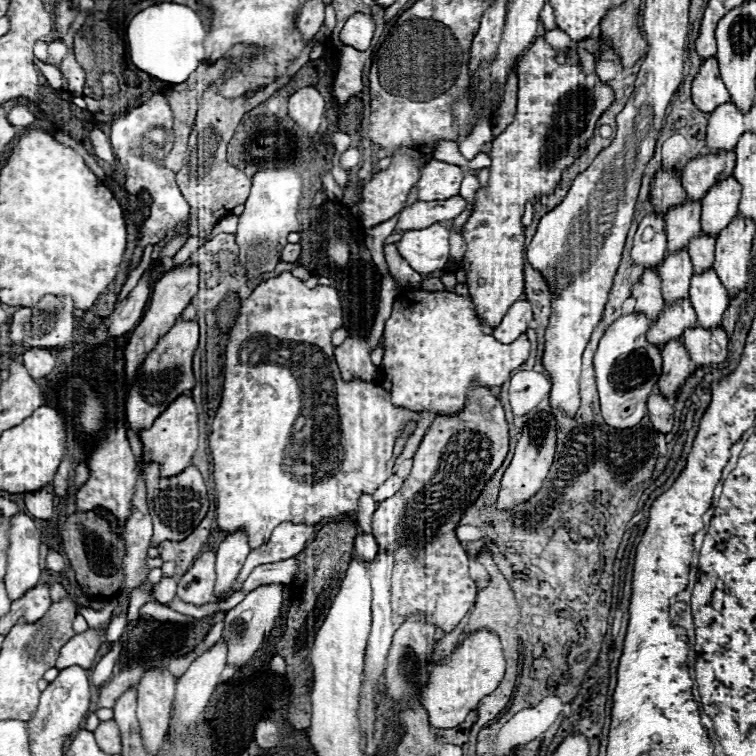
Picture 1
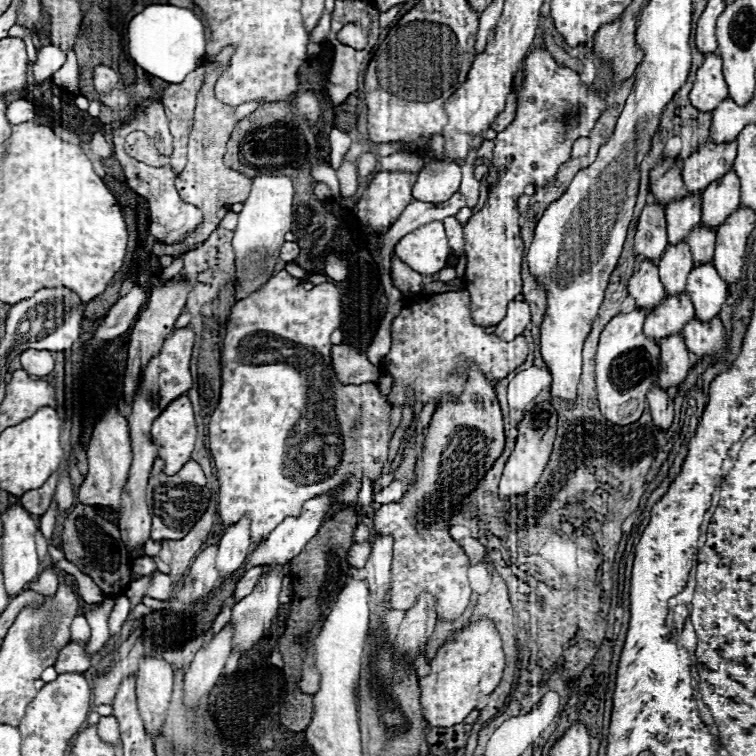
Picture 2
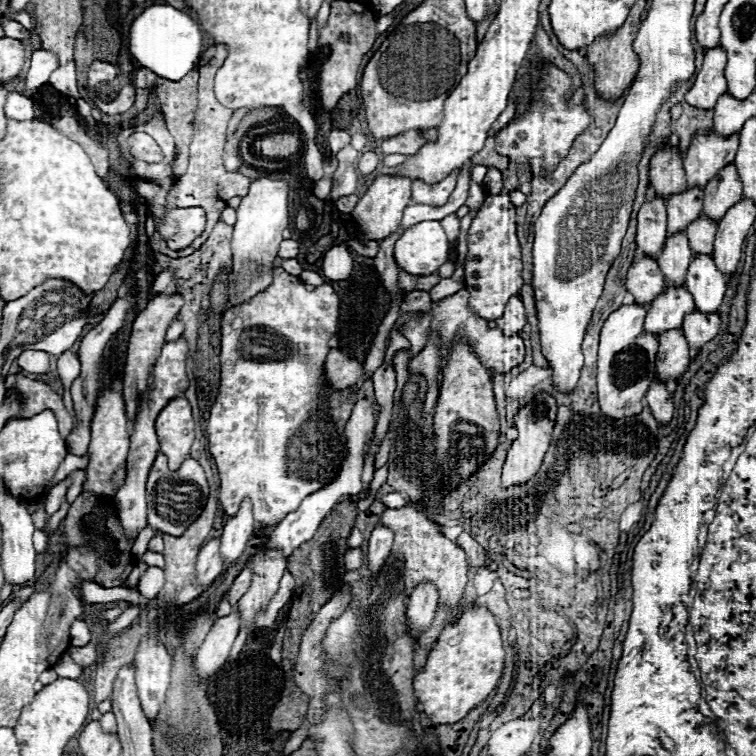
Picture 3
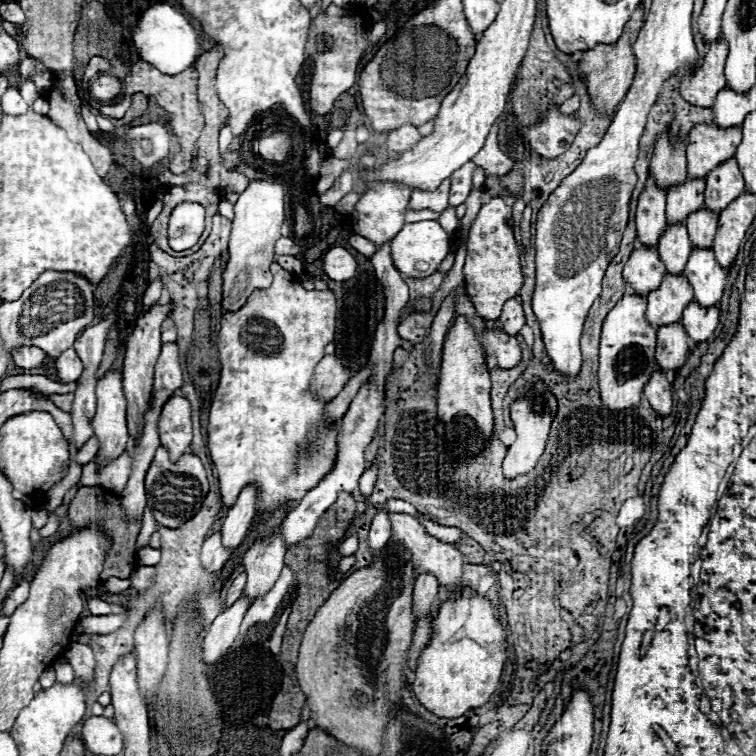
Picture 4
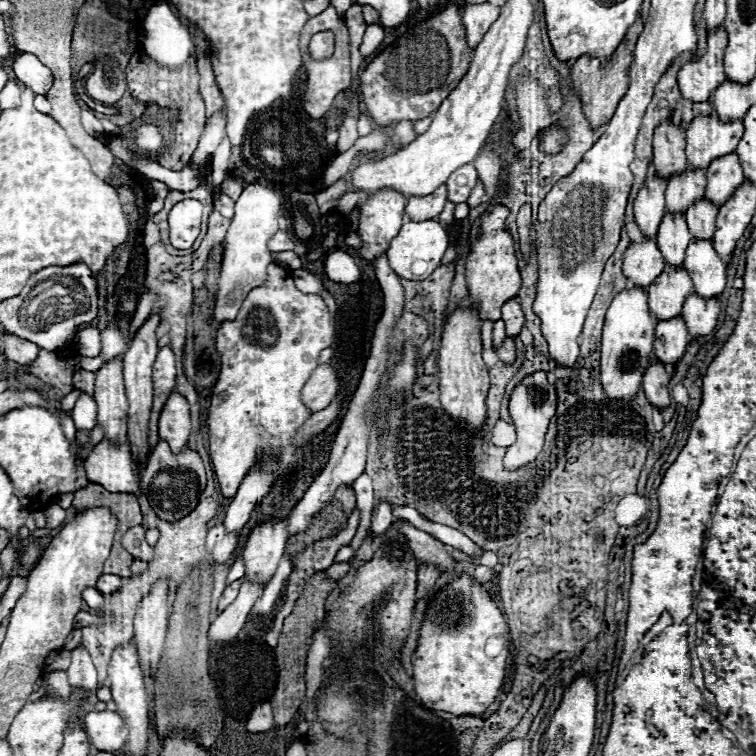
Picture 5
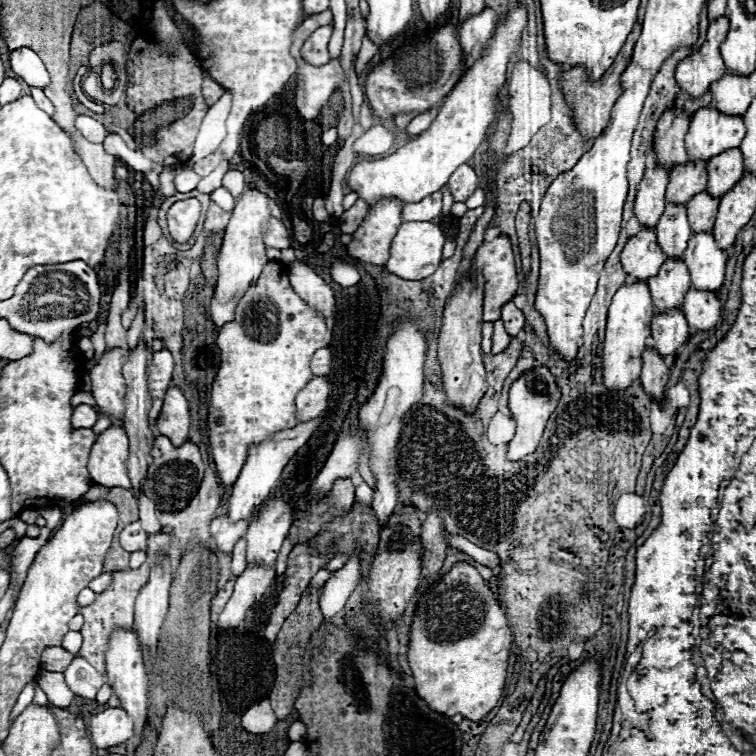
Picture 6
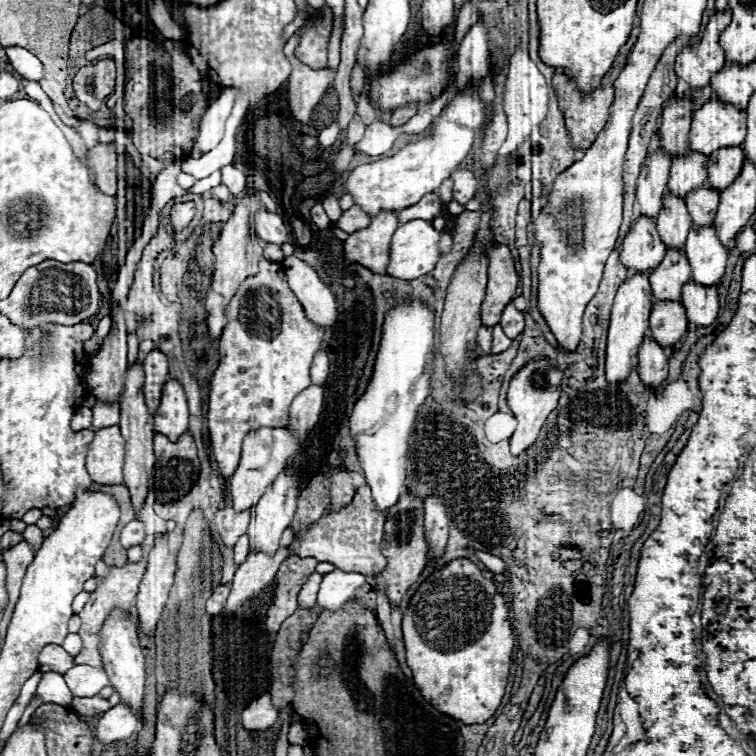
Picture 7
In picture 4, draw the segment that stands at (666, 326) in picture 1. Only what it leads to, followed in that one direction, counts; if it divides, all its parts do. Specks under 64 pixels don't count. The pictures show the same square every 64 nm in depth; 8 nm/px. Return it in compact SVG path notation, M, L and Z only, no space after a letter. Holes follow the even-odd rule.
M664 276L660 288L648 294L646 318L652 326L666 326L680 322L682 310L692 300L692 286L686 276Z

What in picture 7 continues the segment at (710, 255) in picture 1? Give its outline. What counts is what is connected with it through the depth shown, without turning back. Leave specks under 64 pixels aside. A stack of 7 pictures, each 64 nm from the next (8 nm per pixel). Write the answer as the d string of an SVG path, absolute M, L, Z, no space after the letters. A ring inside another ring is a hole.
M708 186L696 188L696 192L690 192L684 200L688 204L688 212L692 214L692 222L696 226L712 224L718 208L718 190Z

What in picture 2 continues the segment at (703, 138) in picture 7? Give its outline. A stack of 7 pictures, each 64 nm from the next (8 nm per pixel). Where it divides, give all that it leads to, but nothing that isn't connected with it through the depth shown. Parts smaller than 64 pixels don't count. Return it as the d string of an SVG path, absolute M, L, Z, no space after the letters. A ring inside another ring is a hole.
M736 140L728 144L702 142L684 162L682 176L690 194L702 192L710 182L722 178L734 164Z

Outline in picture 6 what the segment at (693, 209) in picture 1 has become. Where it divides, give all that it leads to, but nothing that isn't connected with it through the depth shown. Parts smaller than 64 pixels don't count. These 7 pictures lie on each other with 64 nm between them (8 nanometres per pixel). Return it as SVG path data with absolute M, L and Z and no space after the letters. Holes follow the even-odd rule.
M694 160L678 164L670 170L670 182L666 188L666 200L672 204L686 204L692 196L706 190L706 162Z

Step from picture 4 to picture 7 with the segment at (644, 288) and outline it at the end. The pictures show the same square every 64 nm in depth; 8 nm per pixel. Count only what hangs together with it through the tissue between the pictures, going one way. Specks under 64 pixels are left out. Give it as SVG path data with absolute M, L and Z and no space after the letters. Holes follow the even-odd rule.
M640 216L622 242L620 260L626 268L650 274L660 264L664 254L666 246L656 232L656 222L648 216Z

